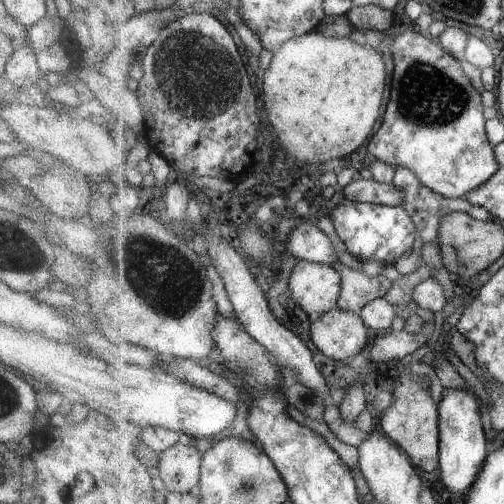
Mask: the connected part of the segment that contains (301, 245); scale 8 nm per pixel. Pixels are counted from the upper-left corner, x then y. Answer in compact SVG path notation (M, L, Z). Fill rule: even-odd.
M310 221L298 225L287 242L288 252L300 261L331 265L339 261L340 252L336 250L336 244L328 238L326 232Z

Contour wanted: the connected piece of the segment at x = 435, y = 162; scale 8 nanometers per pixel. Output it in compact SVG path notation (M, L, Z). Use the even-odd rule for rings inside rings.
M414 30L406 31L395 38L392 42L391 50L395 60L392 98L390 98L390 104L387 106L388 110L386 110L386 118L384 119L382 128L378 129L378 134L374 136L368 145L369 154L372 154L374 158L378 160L393 164L396 168L399 166L407 166L415 170L420 180L436 192L456 199L465 198L465 196L470 194L473 190L478 190L478 188L484 186L502 167L500 161L497 159L496 146L493 144L493 141L490 140L489 132L487 131L488 121L486 120L486 116L484 116L486 107L483 103L483 93L476 90L474 84L472 84L472 80L466 76L466 72L462 70L462 66L460 66L460 62L458 62L459 58L449 53L435 38L430 39L428 36L424 36L424 34Z

